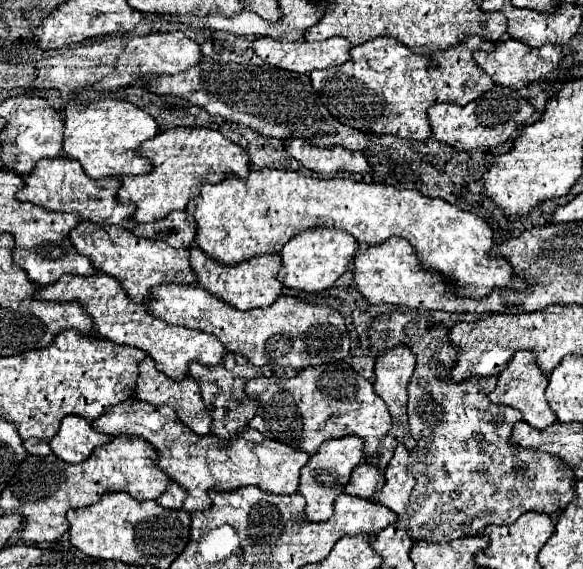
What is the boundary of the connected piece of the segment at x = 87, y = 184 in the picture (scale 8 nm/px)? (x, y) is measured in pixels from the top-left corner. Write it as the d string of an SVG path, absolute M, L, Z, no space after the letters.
M66 156L58 158L44 158L36 164L32 174L26 178L24 188L16 192L20 202L32 202L36 206L54 210L54 212L74 212L82 220L90 220L94 224L122 224L134 214L134 204L122 204L116 200L120 188L120 180L116 176L110 178L88 178L82 166Z

